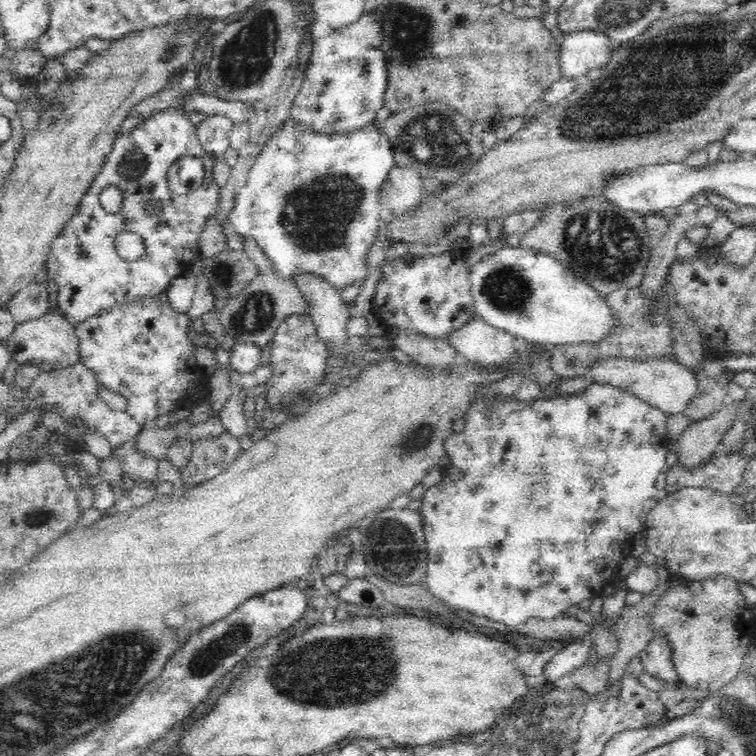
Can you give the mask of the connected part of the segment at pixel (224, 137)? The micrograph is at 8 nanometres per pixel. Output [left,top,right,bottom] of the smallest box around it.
[197,115,234,156]

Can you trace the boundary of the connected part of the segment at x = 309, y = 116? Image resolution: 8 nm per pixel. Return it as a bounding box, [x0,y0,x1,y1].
[288,1,390,135]

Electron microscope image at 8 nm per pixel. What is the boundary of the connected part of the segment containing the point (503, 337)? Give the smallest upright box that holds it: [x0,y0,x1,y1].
[447,314,516,364]

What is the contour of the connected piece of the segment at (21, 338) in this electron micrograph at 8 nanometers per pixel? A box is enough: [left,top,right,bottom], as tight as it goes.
[6,313,79,371]

